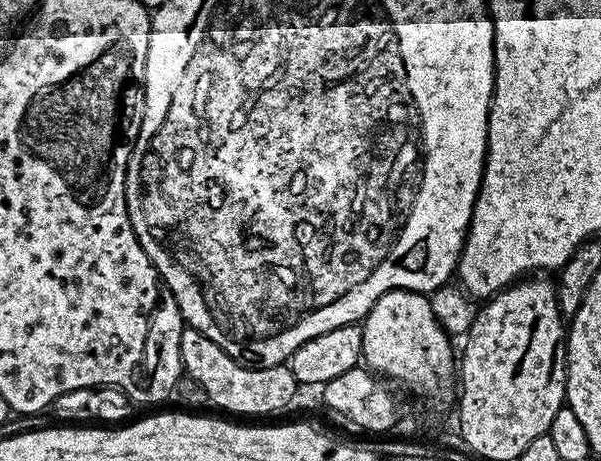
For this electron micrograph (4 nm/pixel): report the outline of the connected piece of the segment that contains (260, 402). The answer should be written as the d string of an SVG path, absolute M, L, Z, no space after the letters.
M184 328L181 335L181 359L186 376L201 383L201 387L205 387L207 392L208 402L219 409L228 409L231 413L275 413L278 409L285 408L295 397L297 382L287 365L268 369L251 369L240 361L234 361L221 347L217 347L217 343L213 343L213 339L201 335L201 331L196 329Z

